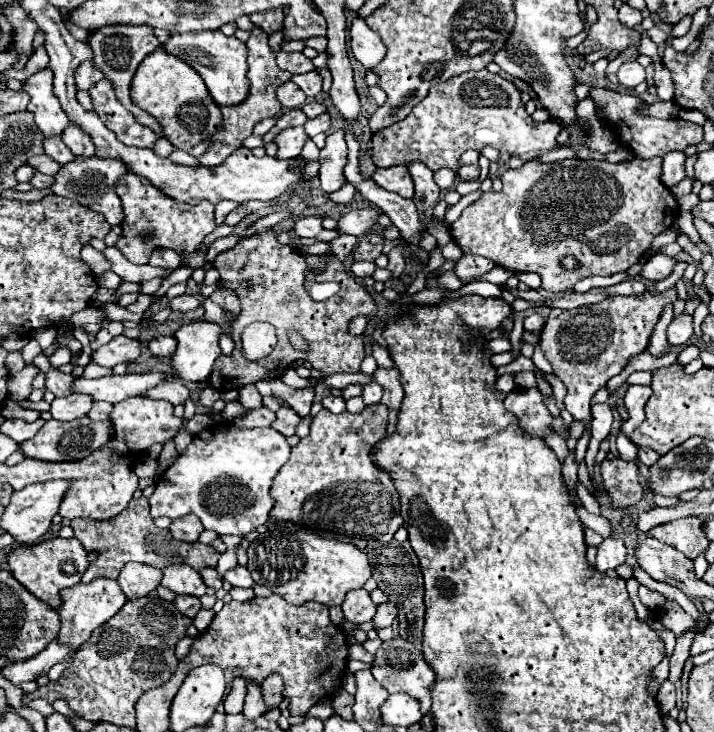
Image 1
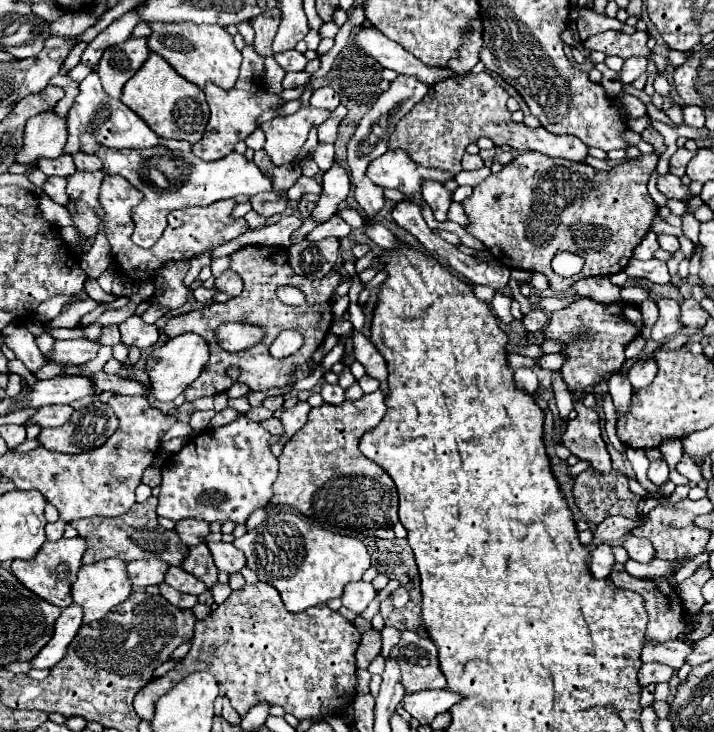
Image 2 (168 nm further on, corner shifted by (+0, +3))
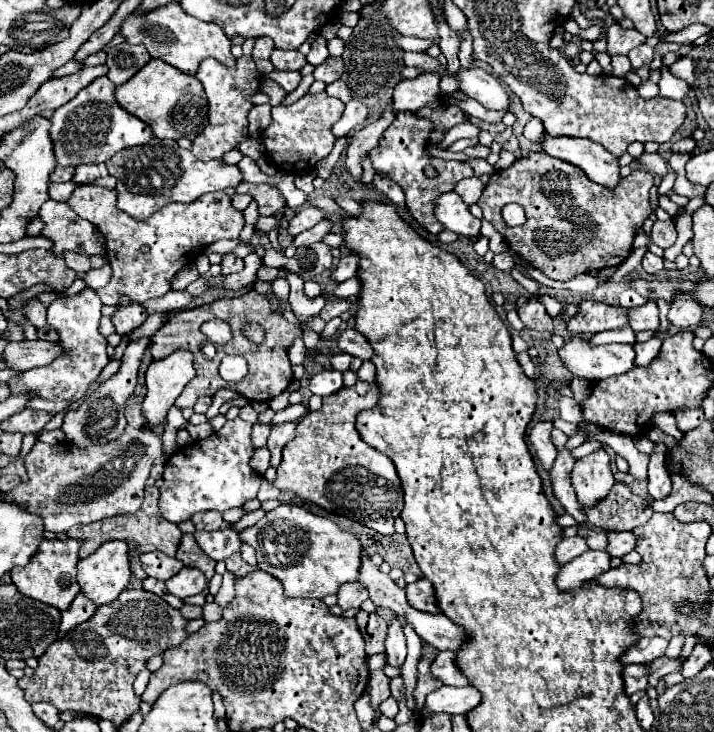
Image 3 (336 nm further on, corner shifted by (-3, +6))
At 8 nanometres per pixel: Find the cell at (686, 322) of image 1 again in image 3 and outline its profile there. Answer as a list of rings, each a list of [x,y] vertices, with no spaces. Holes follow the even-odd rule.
[[[651,300],[643,306],[627,310],[627,318],[629,318],[629,326],[635,332],[641,332],[641,330],[653,330],[655,332],[659,328],[659,308]]]

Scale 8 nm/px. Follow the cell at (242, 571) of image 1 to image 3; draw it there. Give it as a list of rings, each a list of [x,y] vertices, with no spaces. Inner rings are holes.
[[[231,528],[215,530],[215,532],[195,532],[195,540],[199,548],[213,560],[225,560],[231,554],[239,552],[241,546],[239,532]]]

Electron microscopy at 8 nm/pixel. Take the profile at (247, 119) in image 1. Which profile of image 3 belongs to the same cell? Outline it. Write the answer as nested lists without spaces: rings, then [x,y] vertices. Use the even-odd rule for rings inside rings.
[[[251,56],[237,58],[235,68],[223,68],[223,64],[215,62],[213,58],[207,58],[199,66],[199,72],[195,72],[195,76],[201,80],[209,100],[209,124],[193,140],[191,152],[203,162],[219,160],[225,152],[233,150],[241,140],[247,138],[247,124],[249,124],[247,114],[253,108],[253,104],[249,102],[249,96],[253,96],[259,90],[263,76],[259,74]]]

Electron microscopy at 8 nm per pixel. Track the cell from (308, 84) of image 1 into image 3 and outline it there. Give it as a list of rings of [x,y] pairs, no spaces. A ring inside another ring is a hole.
[[[273,70],[273,72],[269,72],[265,78],[275,80],[275,82],[281,84],[287,92],[293,92],[293,90],[299,86],[299,82],[301,82],[301,74],[299,74],[299,72],[279,72],[279,70]]]

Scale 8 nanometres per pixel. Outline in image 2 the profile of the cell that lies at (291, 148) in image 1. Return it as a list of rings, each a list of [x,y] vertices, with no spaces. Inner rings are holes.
[[[310,107],[298,109],[294,115],[274,117],[262,123],[260,129],[266,133],[264,149],[274,161],[274,165],[292,163],[294,157],[300,153],[302,145],[306,143],[310,127],[316,123],[318,123],[318,113]]]

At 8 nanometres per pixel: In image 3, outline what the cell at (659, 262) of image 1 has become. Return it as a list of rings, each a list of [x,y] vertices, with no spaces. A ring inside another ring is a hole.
[[[647,252],[645,256],[643,256],[643,270],[647,272],[647,274],[657,274],[659,270],[663,270],[663,258],[659,258],[659,256],[655,256],[655,254],[651,254],[651,252]]]

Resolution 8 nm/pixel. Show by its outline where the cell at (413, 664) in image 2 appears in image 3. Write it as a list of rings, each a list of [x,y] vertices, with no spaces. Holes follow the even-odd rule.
[[[439,652],[439,656],[435,658],[431,666],[431,672],[447,686],[467,686],[469,684],[465,674],[457,668],[453,652]]]

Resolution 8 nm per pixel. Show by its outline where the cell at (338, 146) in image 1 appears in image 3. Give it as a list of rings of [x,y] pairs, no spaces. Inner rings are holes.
[[[303,206],[299,214],[295,214],[287,226],[287,232],[289,236],[297,236],[299,232],[305,232],[309,228],[313,228],[317,222],[321,222],[323,216],[321,216],[321,210],[319,208],[313,208],[313,206]]]

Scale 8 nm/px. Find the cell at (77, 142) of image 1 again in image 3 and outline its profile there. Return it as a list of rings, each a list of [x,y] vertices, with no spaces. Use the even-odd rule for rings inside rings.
[[[81,164],[79,168],[75,168],[75,174],[73,174],[73,182],[75,184],[89,184],[97,178],[103,178],[107,176],[107,166],[105,164]]]

